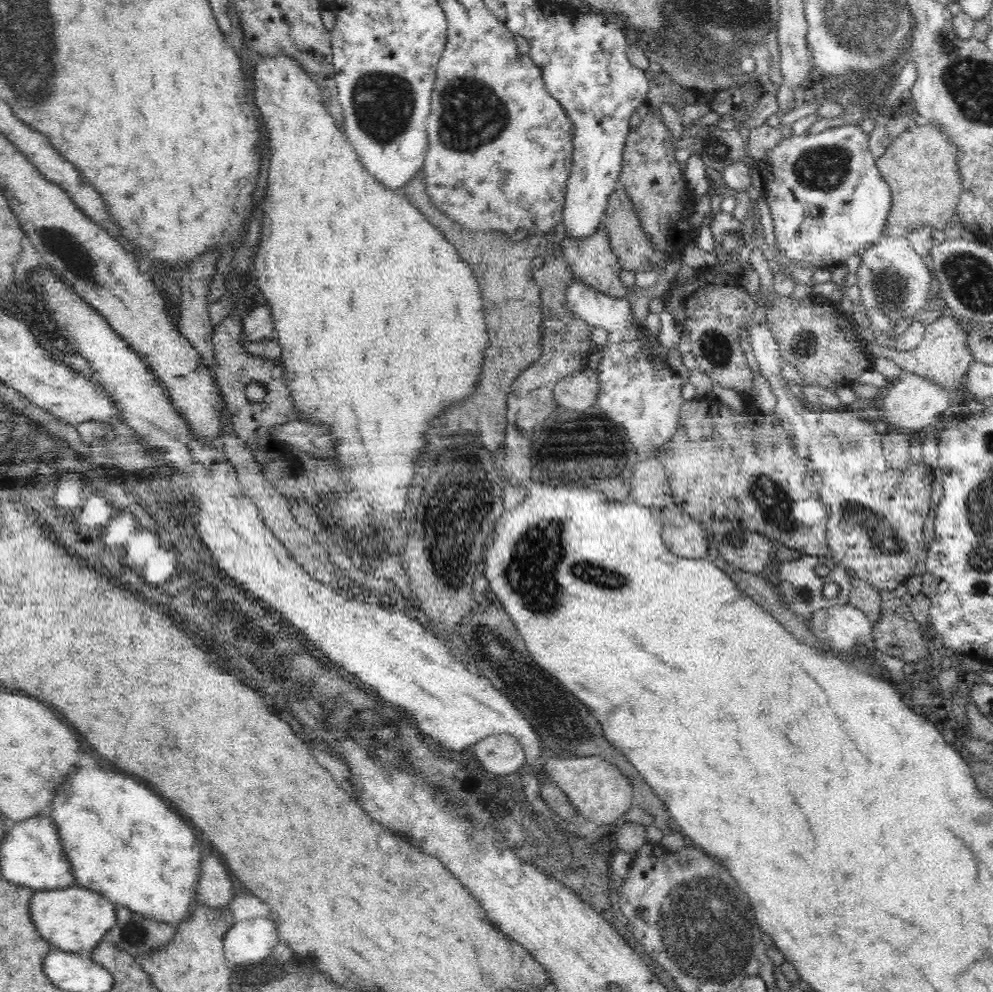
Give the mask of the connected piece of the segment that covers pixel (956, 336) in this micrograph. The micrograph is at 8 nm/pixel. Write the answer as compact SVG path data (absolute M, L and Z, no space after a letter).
M947 312L944 316L932 321L925 326L925 333L919 345L914 349L899 352L895 348L888 349L874 343L869 346L870 355L875 359L883 356L892 360L902 370L903 374L917 374L932 384L939 384L949 392L957 390L963 385L962 376L967 374L970 363L974 357L967 347L969 331L963 329L964 321L950 316Z

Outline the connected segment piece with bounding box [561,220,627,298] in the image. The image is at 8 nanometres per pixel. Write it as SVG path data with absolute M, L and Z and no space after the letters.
M604 220L599 224L596 232L585 237L564 237L561 242L563 248L563 257L568 261L568 266L572 269L573 277L588 283L590 287L613 296L615 298L624 298L626 296L626 288L620 281L620 271L623 269L618 262L617 256L611 249L608 233L604 229Z

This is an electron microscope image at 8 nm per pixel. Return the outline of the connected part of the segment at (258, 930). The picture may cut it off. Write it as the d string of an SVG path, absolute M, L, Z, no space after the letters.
M257 916L250 920L235 922L224 935L223 949L228 964L231 966L236 964L256 963L268 956L272 955L272 948L278 944L279 938L277 935L276 925L270 922L266 916Z

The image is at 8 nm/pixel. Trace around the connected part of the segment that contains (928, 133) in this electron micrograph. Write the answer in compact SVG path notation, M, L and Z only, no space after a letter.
M918 122L898 136L884 156L877 158L876 167L880 177L888 183L892 199L884 237L906 237L918 226L944 230L946 224L955 221L962 182L958 173L957 152L957 146L947 139L939 126Z

